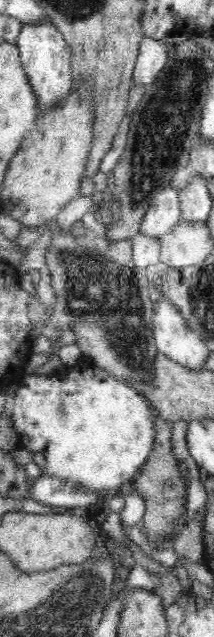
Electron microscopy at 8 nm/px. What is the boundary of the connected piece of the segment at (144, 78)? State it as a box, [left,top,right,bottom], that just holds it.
[132,38,168,86]

